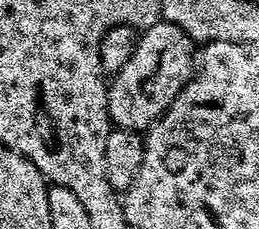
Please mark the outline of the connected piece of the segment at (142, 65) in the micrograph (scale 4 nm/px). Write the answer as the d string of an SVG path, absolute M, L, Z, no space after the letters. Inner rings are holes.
M146 28L139 33L136 48L131 52L126 65L117 69L119 75L106 87L106 109L110 111L110 129L118 136L141 136L146 133L161 115L165 114L183 93L182 81L186 78L186 56L188 60L187 39L175 30L165 28Z

